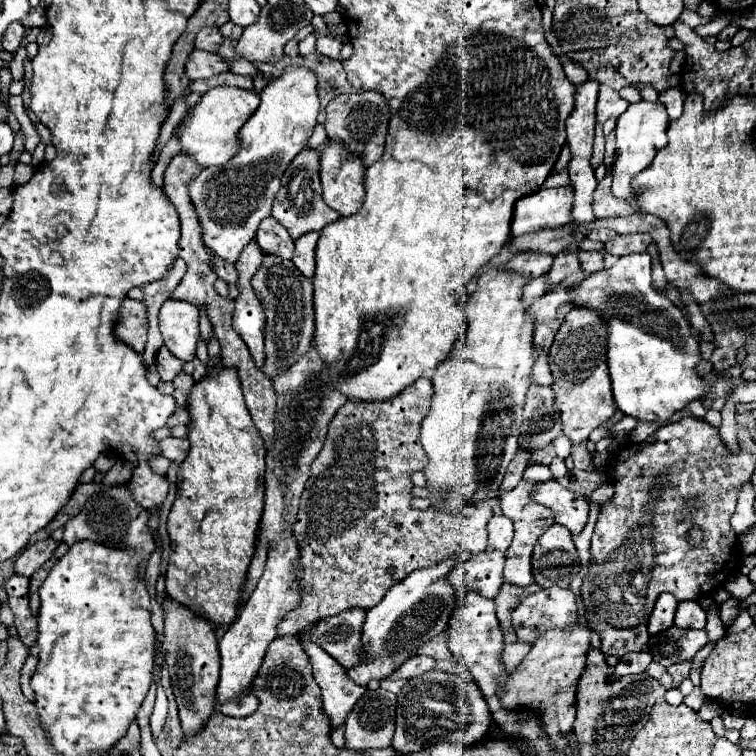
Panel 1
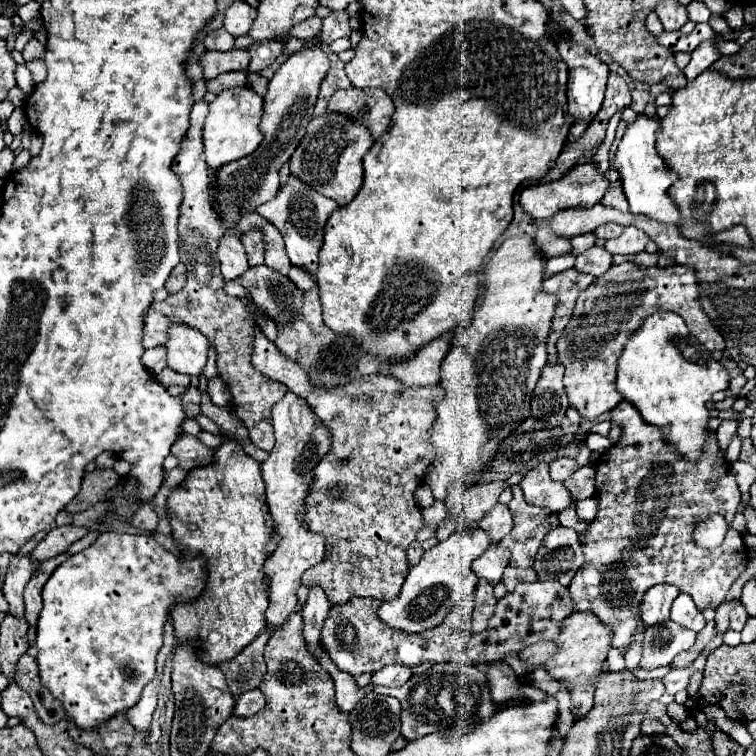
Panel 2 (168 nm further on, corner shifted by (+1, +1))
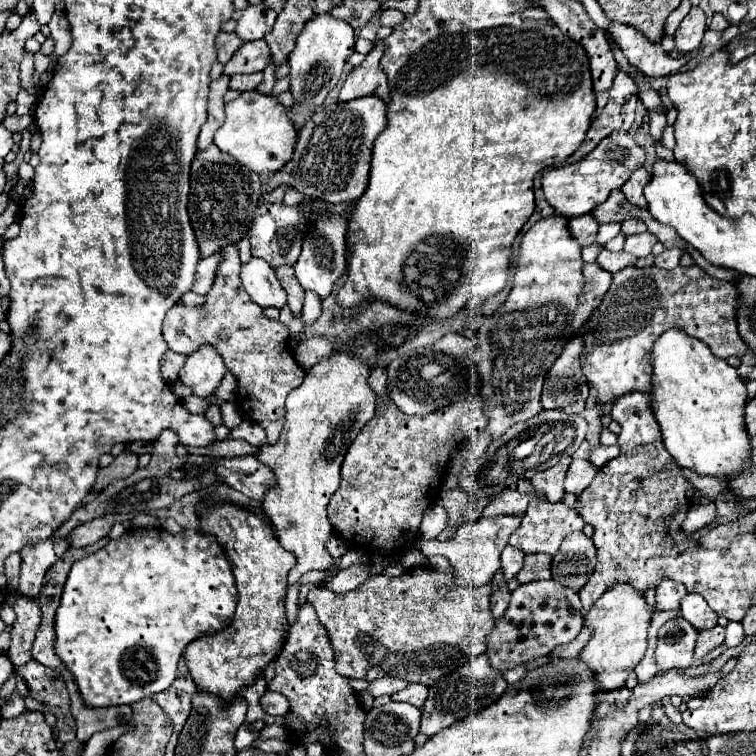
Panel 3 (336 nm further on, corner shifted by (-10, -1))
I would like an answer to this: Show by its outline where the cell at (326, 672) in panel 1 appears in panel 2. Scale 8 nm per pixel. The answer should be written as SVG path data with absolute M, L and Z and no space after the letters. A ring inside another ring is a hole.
M312 586L306 606L300 612L304 618L304 638L308 642L308 650L312 656L316 656L316 650L320 648L320 630L322 630L322 622L328 616L330 606L332 604L324 596L324 590L320 586Z

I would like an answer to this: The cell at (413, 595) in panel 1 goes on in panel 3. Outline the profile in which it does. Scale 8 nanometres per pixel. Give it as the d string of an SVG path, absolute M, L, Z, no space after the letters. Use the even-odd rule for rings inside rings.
M493 516L493 518L479 518L471 524L463 524L455 536L451 540L439 542L439 540L421 540L421 550L429 550L429 554L439 554L443 558L447 558L451 562L453 568L453 582L445 584L437 590L439 598L443 600L453 588L459 586L485 586L491 582L493 574L499 570L499 556L503 552L503 548L507 546L507 538L511 536L511 532L515 532L519 528L519 522L522 517L519 516Z

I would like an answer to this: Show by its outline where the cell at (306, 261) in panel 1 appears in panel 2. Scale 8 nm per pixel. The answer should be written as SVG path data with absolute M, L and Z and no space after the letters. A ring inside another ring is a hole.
M296 266L290 268L288 278L290 278L292 282L296 282L296 286L298 286L300 290L310 290L310 288L314 286L314 282L316 282L310 274L306 274L304 270L300 270L300 268L296 268Z

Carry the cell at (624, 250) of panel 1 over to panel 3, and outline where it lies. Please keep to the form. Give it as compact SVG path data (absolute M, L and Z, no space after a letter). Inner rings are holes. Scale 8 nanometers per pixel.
M641 232L641 234L627 236L623 250L625 250L625 252L631 252L631 254L637 256L637 258L643 258L643 256L649 256L649 254L651 254L651 248L653 248L655 242L657 242L657 238L655 238L653 234Z

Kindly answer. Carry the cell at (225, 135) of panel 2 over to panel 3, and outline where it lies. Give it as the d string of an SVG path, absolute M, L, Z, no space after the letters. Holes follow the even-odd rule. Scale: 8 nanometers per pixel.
M259 90L243 92L239 98L225 106L225 122L215 132L215 144L221 152L233 156L241 166L251 172L277 172L281 170L293 154L297 132L287 116L287 108L275 100L275 96L261 94Z

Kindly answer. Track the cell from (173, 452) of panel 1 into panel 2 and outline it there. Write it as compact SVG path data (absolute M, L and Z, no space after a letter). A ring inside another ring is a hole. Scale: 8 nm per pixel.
M182 434L174 442L172 454L178 458L178 464L186 472L190 472L198 466L210 466L214 462L214 450L210 450L208 446L204 446L198 438L194 438L190 434Z

